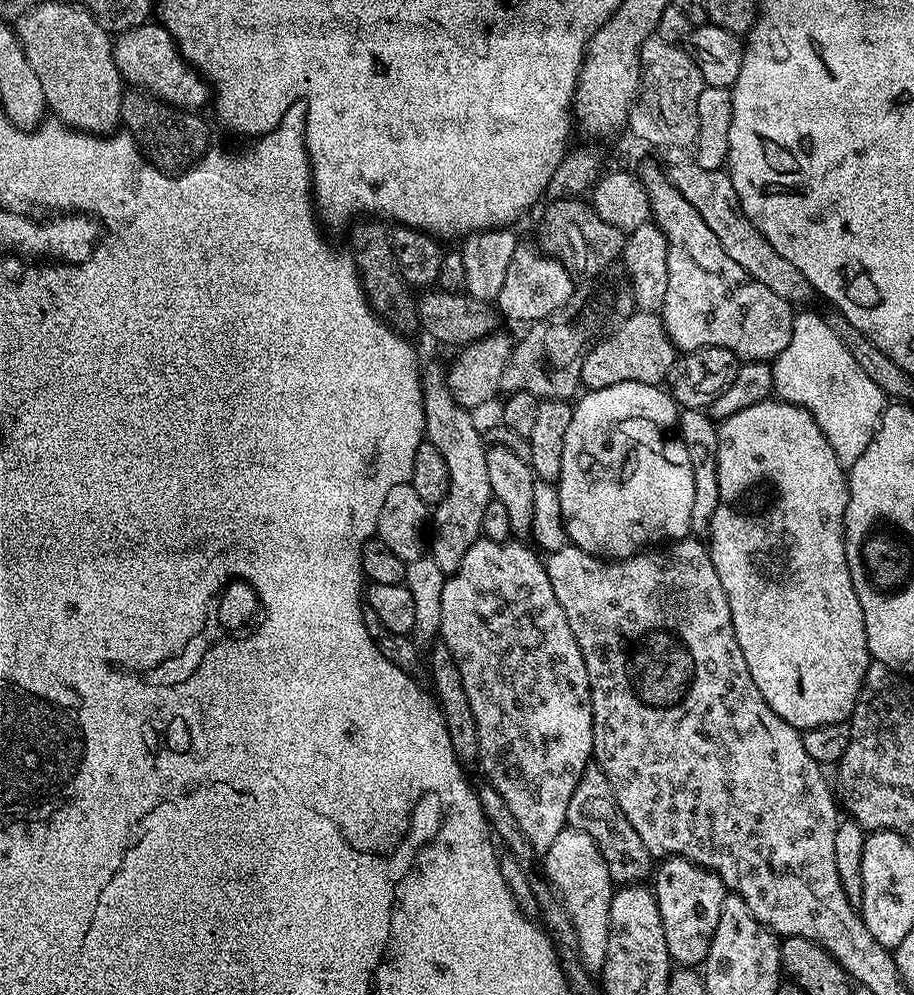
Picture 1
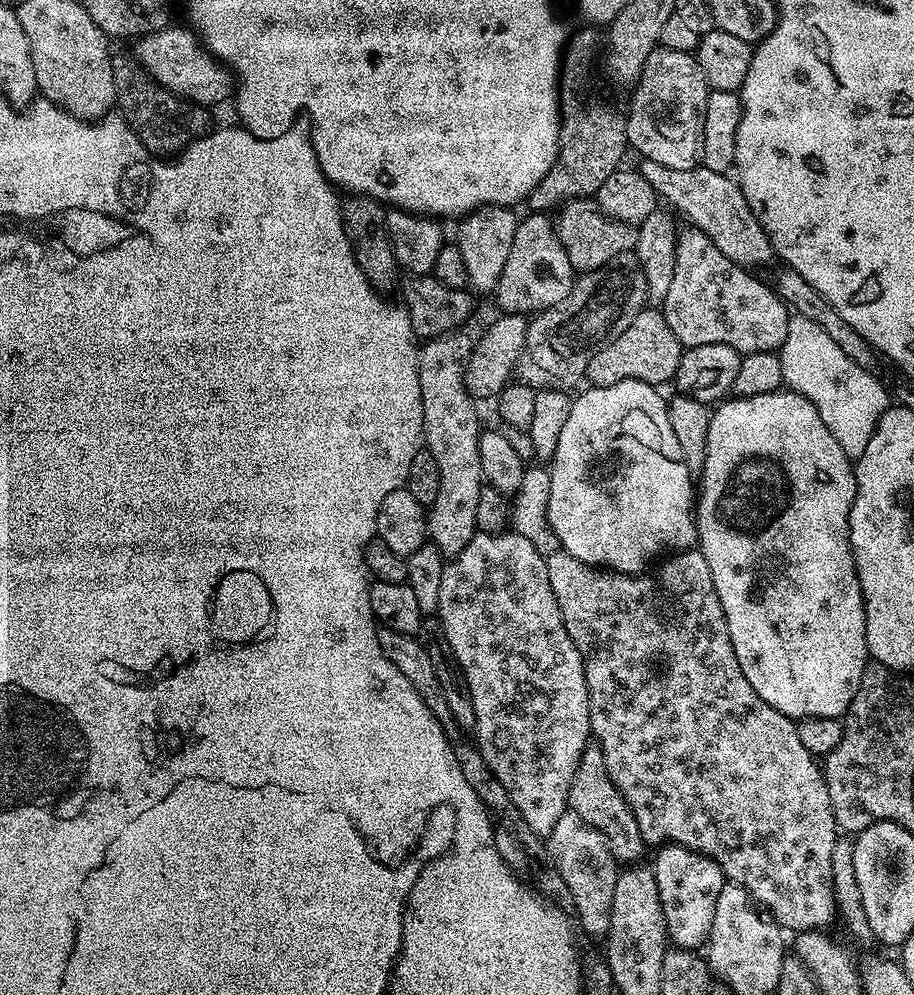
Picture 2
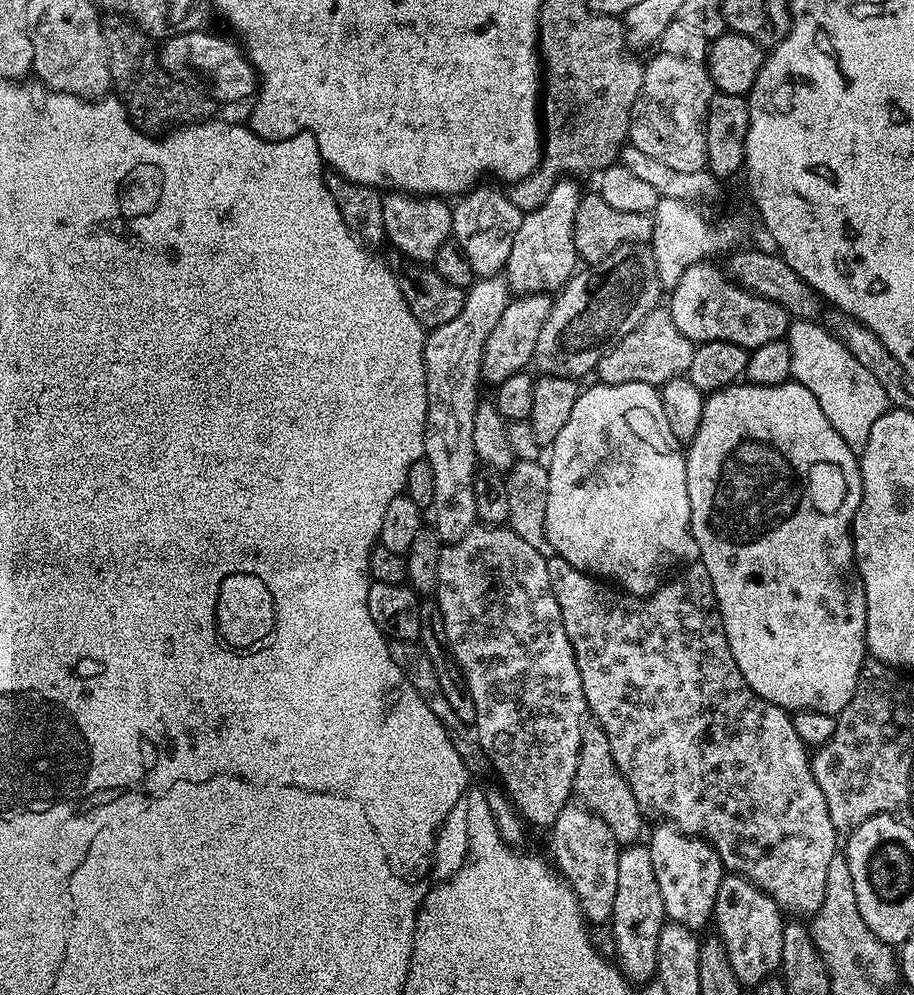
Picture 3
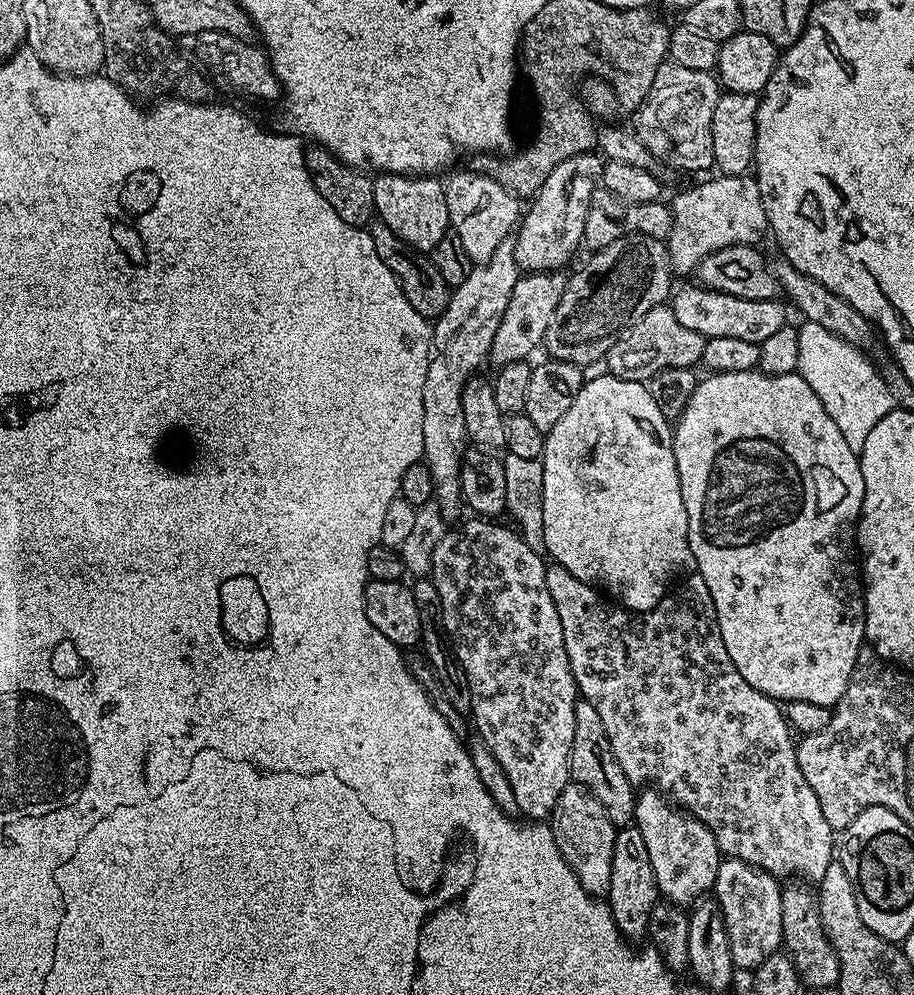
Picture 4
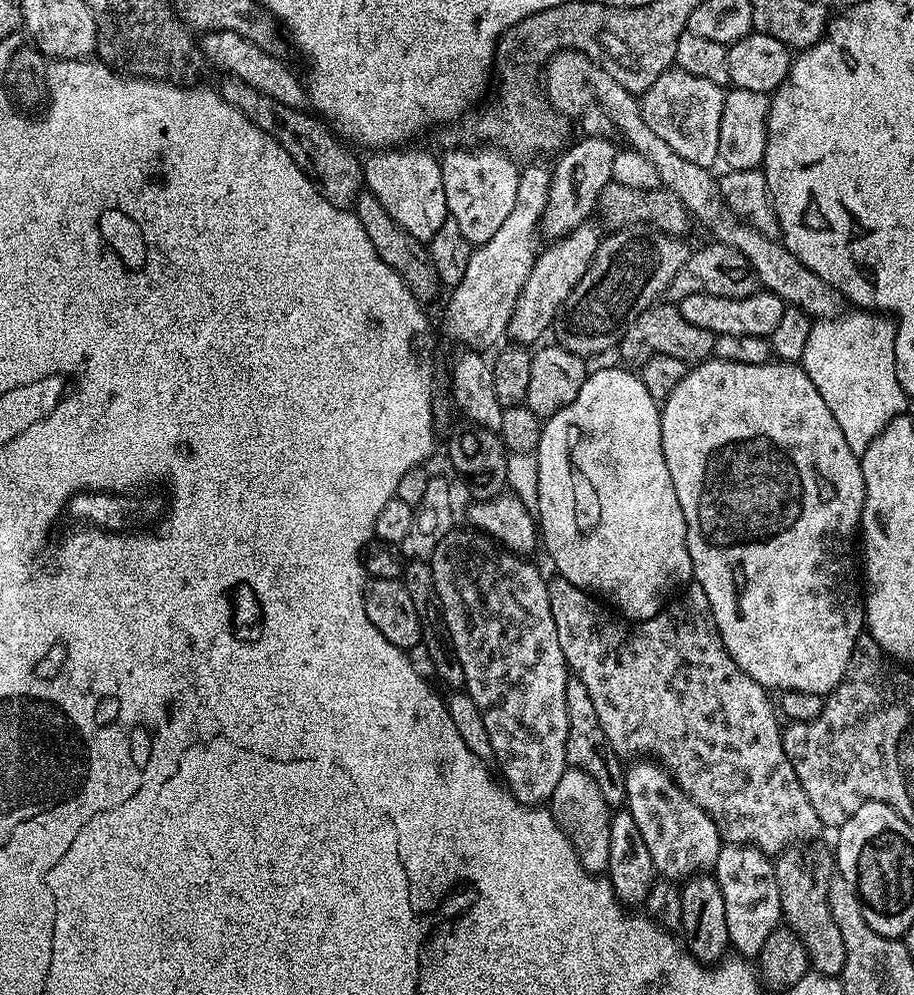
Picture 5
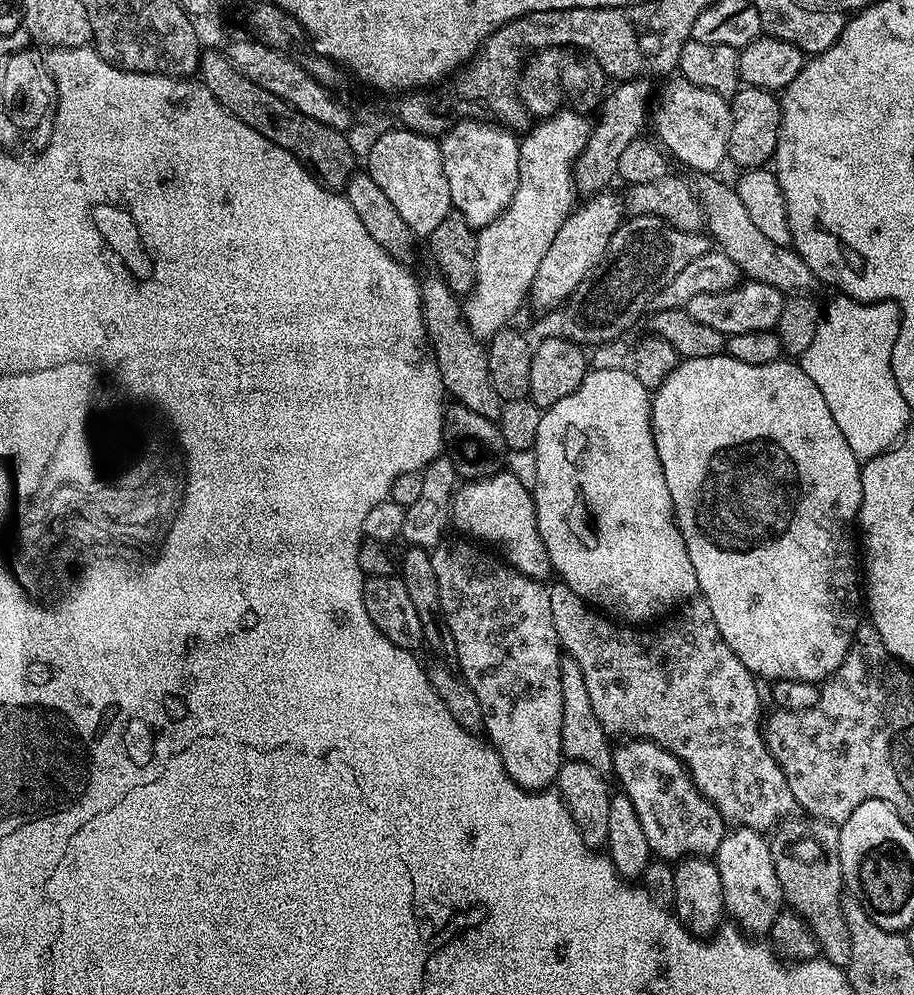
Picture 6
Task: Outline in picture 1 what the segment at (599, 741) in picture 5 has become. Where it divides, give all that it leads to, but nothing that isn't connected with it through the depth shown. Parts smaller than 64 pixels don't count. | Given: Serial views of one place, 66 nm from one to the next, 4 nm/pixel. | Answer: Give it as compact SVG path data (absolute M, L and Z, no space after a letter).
M595 762L589 763L582 778L578 778L578 786L574 786L574 794L570 794L567 827L582 830L594 838L598 850L602 850L602 858L606 858L606 870L610 870L613 885L644 884L647 876L649 879L653 875L654 858L642 846L642 838L638 838L634 826L626 822L626 814L622 814L606 774Z

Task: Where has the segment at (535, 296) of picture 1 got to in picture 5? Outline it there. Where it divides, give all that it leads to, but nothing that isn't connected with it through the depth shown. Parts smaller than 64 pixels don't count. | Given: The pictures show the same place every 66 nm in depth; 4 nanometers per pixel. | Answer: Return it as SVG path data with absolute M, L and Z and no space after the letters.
M584 136L580 141L569 143L567 147L559 153L556 168L551 171L552 181L550 182L550 190L548 191L548 201L546 202L546 210L540 219L539 231L544 232L549 237L549 241L559 240L562 236L568 236L580 224L585 223L589 219L588 216L597 211L598 201L602 190L607 184L612 183L612 171L614 170L614 158L616 157L617 145L612 145L613 141L607 136L592 137Z

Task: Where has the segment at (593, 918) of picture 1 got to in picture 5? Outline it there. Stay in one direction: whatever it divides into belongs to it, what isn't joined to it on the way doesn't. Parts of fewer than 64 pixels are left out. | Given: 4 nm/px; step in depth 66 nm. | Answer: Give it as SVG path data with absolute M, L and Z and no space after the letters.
M571 766L564 769L562 779L558 782L550 801L552 817L558 826L570 838L582 866L587 872L604 874L608 871L610 862L610 822L613 809L602 798L602 790L598 790L598 782L590 778L582 770Z

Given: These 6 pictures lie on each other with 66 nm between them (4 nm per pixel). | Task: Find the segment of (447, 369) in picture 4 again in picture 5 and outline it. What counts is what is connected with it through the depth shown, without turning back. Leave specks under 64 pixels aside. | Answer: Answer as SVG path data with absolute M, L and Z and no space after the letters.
M532 162L521 171L518 182L518 198L514 198L514 210L502 227L490 238L490 242L473 247L470 262L466 266L466 275L458 286L451 289L448 309L444 312L444 328L452 340L468 350L495 349L508 335L510 314L514 314L514 302L530 278L530 270L538 255L536 236L540 219L546 210L548 191L552 173L544 169L540 162Z

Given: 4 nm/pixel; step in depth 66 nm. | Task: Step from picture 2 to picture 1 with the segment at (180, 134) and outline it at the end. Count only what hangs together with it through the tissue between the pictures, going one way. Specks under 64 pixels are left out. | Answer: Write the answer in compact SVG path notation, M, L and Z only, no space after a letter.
M143 90L125 91L120 107L120 124L123 131L135 140L140 152L162 172L179 174L191 168L204 157L210 147L208 124L203 115L171 108Z

